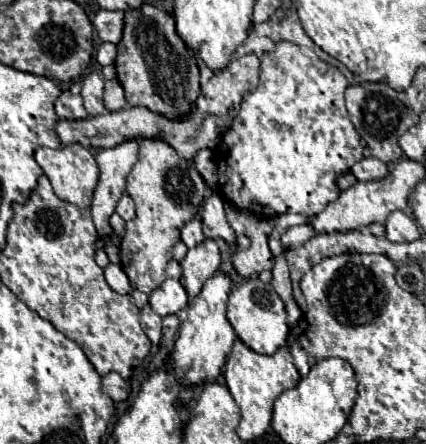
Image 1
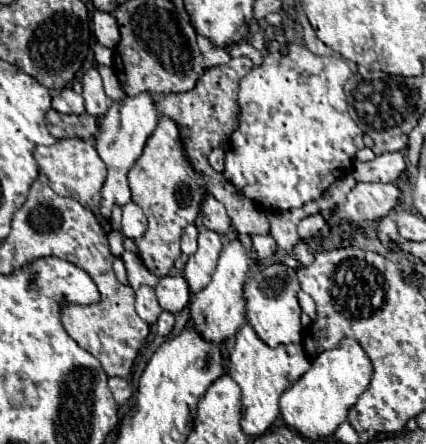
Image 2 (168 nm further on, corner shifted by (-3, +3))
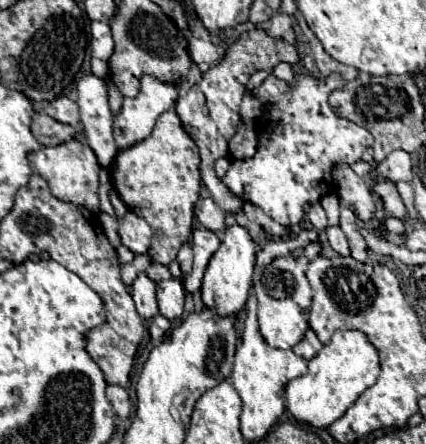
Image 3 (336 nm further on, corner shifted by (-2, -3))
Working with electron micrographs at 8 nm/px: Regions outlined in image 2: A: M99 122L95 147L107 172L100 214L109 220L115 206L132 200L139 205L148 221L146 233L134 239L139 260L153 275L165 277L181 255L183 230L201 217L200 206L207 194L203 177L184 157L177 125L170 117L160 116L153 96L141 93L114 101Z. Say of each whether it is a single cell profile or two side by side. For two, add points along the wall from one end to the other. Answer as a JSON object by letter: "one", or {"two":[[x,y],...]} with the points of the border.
{"A":{"two":[[160,116],[155,128],[146,138],[142,152],[128,170],[127,184],[132,199]]}}

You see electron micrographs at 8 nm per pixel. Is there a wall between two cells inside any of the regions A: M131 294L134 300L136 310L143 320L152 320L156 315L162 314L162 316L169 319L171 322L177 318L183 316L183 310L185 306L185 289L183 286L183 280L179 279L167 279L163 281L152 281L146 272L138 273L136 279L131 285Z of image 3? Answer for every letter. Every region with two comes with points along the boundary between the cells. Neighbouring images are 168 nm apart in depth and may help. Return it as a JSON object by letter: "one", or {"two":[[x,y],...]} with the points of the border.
{"A":{"two":[[157,284],[155,296],[159,313]]}}

